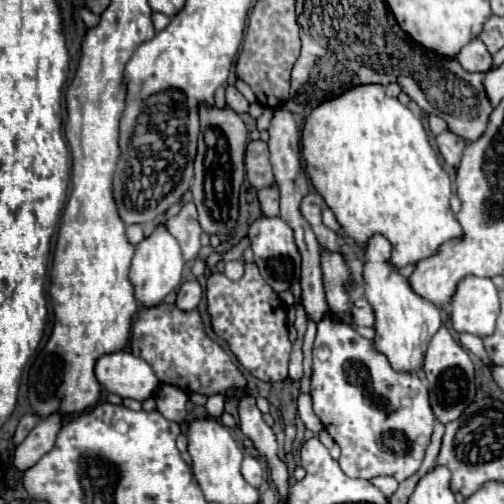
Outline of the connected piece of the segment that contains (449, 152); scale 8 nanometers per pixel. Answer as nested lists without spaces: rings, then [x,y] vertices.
[[[443,131],[441,135],[437,135],[437,145],[439,145],[441,157],[449,165],[457,167],[459,161],[461,161],[461,157],[463,157],[463,149],[465,149],[467,143],[463,141],[463,137],[459,137],[459,135],[451,133],[451,131]]]

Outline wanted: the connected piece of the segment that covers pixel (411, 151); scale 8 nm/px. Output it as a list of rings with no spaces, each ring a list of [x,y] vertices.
[[[383,85],[353,87],[313,109],[305,119],[301,145],[305,171],[313,187],[335,213],[345,235],[353,237],[357,245],[365,245],[371,235],[381,233],[395,247],[391,263],[405,267],[407,263],[417,263],[433,255],[443,241],[461,235],[461,227],[450,207],[452,190],[449,174],[439,165],[437,153],[429,143],[429,135],[421,119],[399,99],[387,97]]]

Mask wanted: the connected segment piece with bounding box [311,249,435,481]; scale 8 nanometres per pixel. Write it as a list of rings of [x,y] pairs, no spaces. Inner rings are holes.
[[[321,251],[321,269],[323,269],[323,285],[327,285],[327,305],[331,305],[331,317],[323,317],[317,323],[317,337],[313,347],[313,379],[311,379],[311,397],[315,415],[321,419],[327,433],[341,447],[339,465],[349,477],[371,479],[389,475],[397,481],[405,481],[415,475],[425,457],[425,449],[429,445],[435,417],[429,405],[427,387],[417,377],[417,373],[395,371],[391,369],[387,357],[375,349],[371,339],[365,339],[357,333],[355,323],[351,321],[351,297],[353,287],[349,283],[351,269],[347,259],[339,251]]]

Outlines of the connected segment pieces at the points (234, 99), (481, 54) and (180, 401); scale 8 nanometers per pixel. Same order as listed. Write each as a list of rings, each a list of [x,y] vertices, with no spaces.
[[[227,85],[227,105],[229,105],[235,113],[239,113],[239,115],[247,113],[247,109],[249,109],[247,99],[245,99],[235,87],[231,87],[231,85]]]
[[[473,39],[473,41],[469,41],[459,53],[457,53],[457,57],[455,57],[459,63],[461,63],[461,67],[465,69],[465,71],[489,71],[491,69],[491,55],[489,55],[489,51],[487,51],[487,47],[483,45],[483,41],[479,41],[479,39]]]
[[[161,385],[157,391],[155,391],[155,401],[157,401],[157,409],[163,413],[163,417],[167,417],[169,421],[185,421],[185,403],[189,401],[189,395],[179,389],[179,387],[173,387],[173,385]]]

